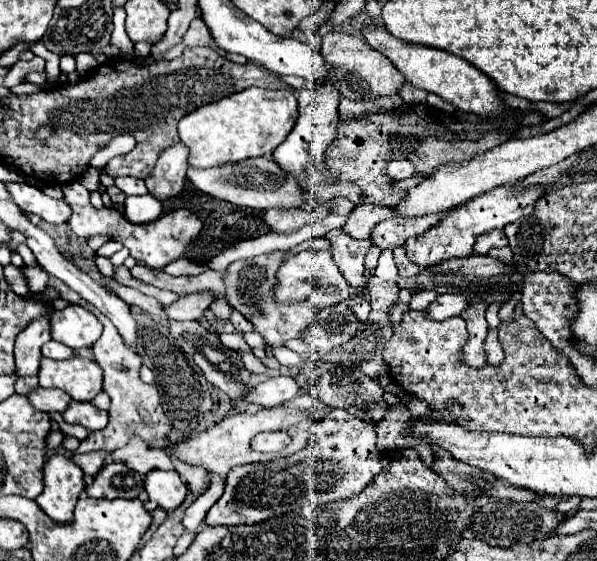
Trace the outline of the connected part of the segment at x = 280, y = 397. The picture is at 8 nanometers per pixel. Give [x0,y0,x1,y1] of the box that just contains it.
[241,377,299,409]

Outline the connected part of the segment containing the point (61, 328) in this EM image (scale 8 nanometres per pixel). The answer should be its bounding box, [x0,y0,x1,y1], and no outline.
[51,305,101,349]

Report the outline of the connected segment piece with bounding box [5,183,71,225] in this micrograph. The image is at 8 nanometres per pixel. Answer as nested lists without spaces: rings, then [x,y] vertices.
[[[5,183],[11,199],[15,205],[19,205],[23,211],[39,215],[43,221],[59,225],[69,219],[71,207],[63,199],[53,199],[39,191],[33,185],[27,183]]]

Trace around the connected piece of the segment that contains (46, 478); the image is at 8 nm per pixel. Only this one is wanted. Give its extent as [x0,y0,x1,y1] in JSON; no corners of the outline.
[39,455,85,523]

